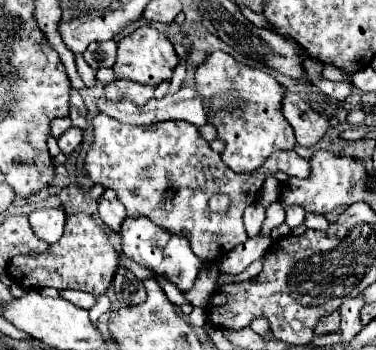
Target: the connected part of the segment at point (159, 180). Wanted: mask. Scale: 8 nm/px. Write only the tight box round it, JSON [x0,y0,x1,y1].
[84,114,310,262]

